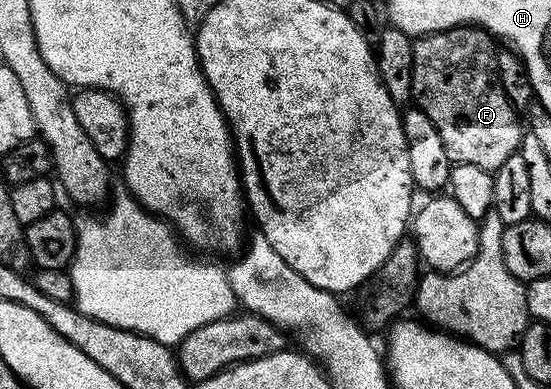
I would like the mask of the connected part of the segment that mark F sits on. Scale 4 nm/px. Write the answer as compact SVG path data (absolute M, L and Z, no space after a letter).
M479 26L447 28L413 43L412 100L434 122L453 164L482 166L494 173L506 158L517 155L522 116L506 98L496 69L494 37Z

